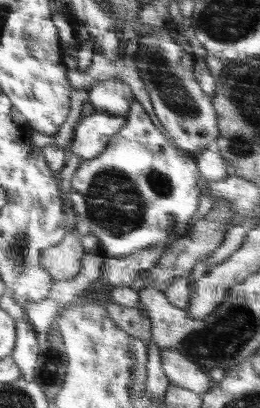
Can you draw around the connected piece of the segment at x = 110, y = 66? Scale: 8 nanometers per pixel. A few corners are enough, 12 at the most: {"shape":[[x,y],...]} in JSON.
{"shape":[[96,50],[83,73],[69,69],[71,88],[89,91],[98,82],[121,80],[154,119],[152,101],[133,55],[109,60]]}

